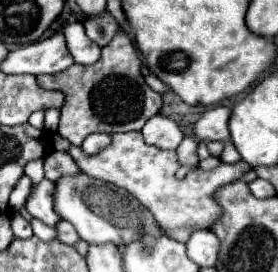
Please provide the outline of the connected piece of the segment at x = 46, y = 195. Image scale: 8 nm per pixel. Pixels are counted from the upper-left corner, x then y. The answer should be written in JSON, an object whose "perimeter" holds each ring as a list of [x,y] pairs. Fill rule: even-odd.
{"perimeter":[[[44,179],[36,187],[36,191],[28,197],[26,209],[34,219],[40,219],[42,223],[56,227],[60,223],[60,217],[54,211],[54,183]]]}

